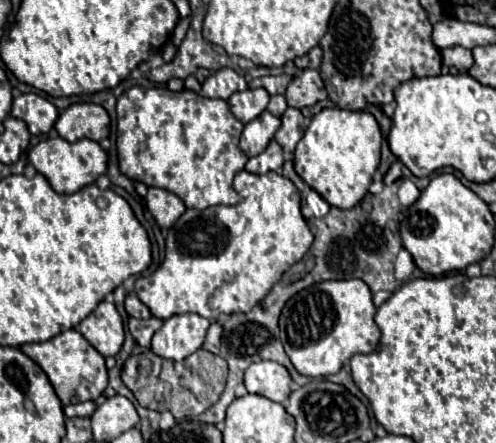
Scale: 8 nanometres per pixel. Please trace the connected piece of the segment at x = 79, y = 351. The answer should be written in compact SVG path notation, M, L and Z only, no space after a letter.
M68 329L68 331L56 335L54 339L44 341L44 343L26 343L20 349L48 375L62 405L96 401L108 385L104 357L80 335L78 329Z

